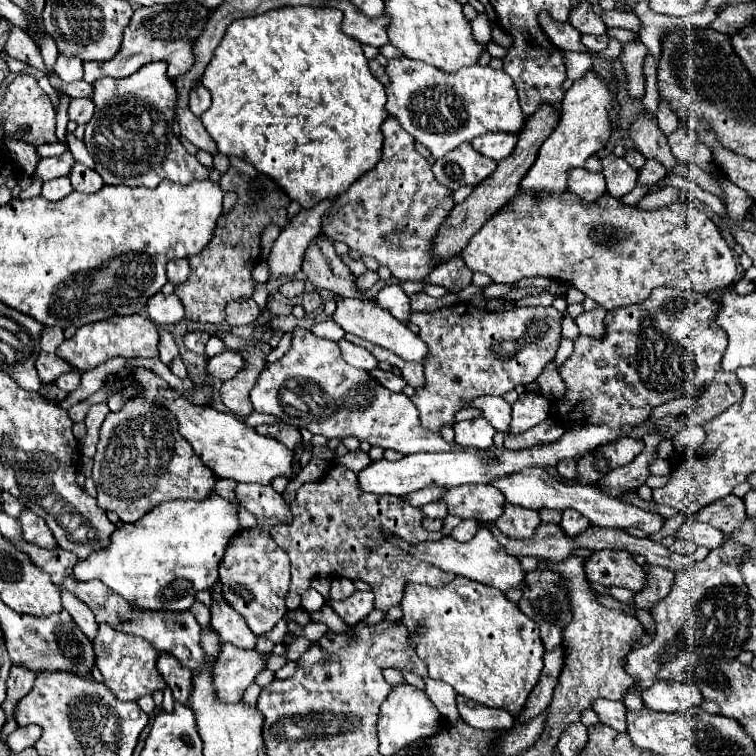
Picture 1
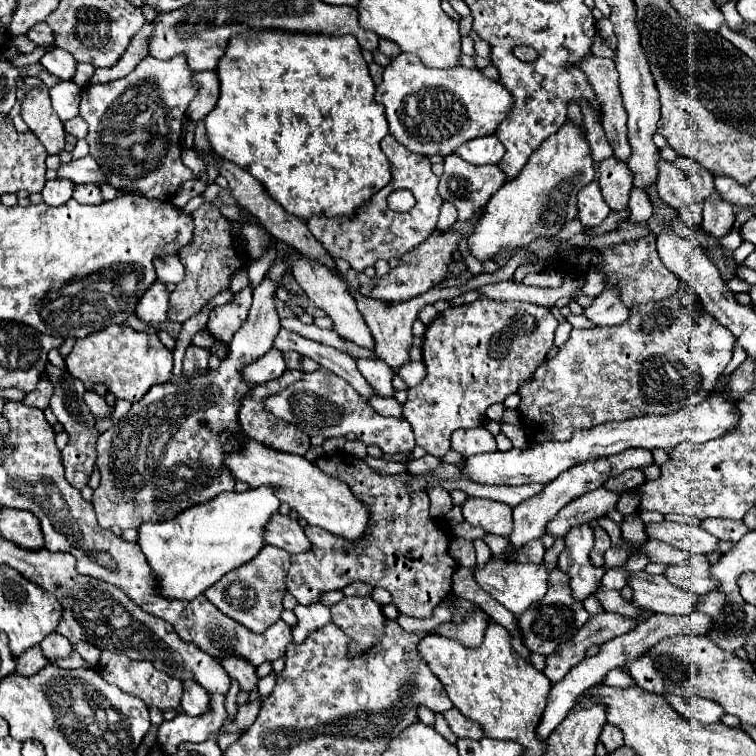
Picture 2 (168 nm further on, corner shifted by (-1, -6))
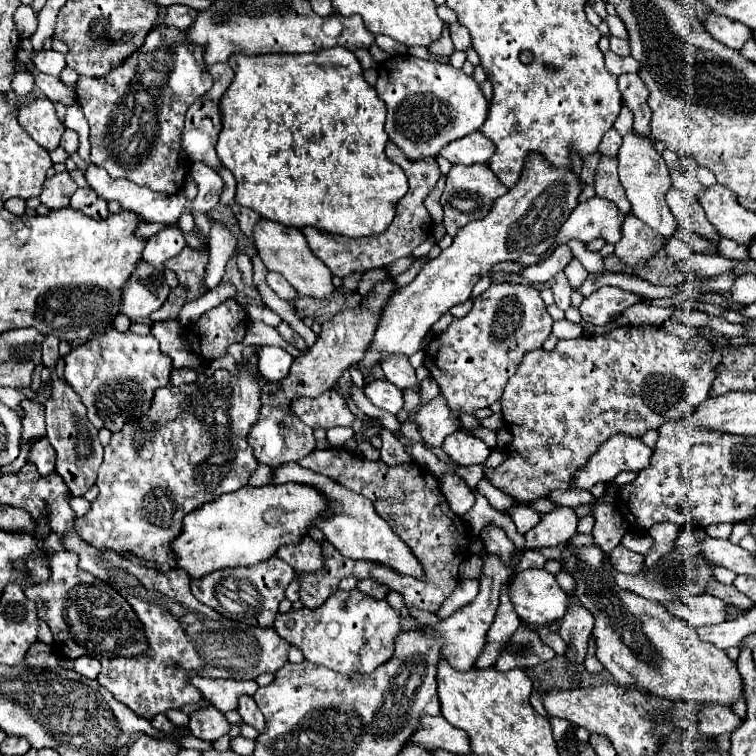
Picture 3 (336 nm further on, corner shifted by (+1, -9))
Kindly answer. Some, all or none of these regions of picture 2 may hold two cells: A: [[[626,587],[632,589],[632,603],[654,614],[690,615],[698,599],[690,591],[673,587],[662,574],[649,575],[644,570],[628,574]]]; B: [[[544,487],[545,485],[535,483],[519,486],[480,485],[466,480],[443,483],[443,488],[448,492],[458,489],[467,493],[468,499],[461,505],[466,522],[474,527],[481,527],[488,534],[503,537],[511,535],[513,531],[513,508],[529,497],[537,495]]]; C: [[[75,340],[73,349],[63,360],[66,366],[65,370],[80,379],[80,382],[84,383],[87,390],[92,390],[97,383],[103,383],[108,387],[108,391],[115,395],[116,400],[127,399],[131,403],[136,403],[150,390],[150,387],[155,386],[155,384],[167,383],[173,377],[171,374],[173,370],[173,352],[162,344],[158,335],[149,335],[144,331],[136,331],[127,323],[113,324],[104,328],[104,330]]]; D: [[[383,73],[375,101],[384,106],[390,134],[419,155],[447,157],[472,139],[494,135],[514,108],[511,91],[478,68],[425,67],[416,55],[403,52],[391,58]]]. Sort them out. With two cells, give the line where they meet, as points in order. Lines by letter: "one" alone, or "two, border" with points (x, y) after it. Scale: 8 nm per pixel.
A: one
B: two, border (468, 496), (500, 500), (513, 507)
C: one
D: one

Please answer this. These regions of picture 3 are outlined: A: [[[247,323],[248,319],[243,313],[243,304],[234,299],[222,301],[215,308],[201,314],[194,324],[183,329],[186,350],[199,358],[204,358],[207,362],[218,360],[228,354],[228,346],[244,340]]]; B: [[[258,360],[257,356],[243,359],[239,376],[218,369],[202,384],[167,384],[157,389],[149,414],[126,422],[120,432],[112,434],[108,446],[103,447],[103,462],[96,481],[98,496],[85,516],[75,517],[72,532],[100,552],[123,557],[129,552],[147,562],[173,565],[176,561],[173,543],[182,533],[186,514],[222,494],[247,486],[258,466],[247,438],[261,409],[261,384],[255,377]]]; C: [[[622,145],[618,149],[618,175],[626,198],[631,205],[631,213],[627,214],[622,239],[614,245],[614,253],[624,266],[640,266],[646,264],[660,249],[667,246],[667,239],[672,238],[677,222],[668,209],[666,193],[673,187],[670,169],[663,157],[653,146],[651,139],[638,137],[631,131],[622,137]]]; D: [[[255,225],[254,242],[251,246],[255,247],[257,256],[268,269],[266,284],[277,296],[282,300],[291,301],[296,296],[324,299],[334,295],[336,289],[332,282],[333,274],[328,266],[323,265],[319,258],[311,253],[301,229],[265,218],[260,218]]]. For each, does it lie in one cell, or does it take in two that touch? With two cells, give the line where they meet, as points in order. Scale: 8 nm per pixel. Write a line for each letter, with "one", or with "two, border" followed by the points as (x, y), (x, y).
A: one
B: one
C: two, border (631, 214), (649, 225), (667, 238)
D: two, border (268, 271), (277, 271), (295, 289), (298, 295)

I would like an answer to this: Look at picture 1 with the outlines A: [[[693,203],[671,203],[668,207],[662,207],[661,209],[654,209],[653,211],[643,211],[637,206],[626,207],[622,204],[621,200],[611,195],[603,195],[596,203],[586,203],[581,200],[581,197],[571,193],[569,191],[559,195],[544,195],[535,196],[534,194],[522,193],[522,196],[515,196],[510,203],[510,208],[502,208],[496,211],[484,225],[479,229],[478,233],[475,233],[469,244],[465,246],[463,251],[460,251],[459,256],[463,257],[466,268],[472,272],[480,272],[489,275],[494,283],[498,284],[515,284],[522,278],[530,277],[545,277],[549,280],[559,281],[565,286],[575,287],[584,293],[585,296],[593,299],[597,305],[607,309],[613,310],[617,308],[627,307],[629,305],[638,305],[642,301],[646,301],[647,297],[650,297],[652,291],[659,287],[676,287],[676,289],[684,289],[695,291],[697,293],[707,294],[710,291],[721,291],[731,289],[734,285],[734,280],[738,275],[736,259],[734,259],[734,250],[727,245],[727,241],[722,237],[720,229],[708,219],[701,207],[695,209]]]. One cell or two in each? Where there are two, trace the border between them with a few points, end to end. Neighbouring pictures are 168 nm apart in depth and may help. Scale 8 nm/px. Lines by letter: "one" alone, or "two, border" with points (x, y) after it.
A: one

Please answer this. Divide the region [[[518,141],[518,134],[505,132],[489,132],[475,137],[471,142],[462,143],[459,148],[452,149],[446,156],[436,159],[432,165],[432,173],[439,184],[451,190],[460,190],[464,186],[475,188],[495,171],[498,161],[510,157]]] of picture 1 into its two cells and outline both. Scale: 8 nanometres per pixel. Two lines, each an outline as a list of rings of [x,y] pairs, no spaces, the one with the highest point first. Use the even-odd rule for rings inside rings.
[[[489,132],[473,138],[470,144],[479,154],[498,162],[510,157],[517,141],[518,134]]]
[[[466,142],[441,159],[436,159],[432,173],[439,184],[448,189],[460,190],[464,186],[475,188],[495,171],[497,164],[497,161],[479,154],[470,142]]]

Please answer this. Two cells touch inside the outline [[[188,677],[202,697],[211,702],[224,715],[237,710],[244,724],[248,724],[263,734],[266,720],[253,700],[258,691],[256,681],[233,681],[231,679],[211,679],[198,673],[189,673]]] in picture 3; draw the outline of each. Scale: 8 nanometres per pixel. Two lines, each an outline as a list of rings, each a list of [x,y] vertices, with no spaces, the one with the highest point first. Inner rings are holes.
[[[189,673],[188,677],[191,683],[200,690],[202,697],[211,702],[224,715],[230,711],[238,711],[239,699],[243,695],[254,697],[259,688],[256,681],[215,680],[198,673]]]
[[[243,695],[239,699],[239,708],[237,711],[244,724],[248,724],[258,730],[258,734],[263,734],[266,730],[266,720],[264,715],[259,710],[256,701],[253,700],[253,697],[246,697]]]

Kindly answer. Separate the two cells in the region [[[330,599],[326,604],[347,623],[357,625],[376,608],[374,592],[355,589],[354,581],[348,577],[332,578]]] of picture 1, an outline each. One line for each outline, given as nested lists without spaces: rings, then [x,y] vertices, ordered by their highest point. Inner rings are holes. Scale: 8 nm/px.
[[[348,577],[332,578],[330,600],[346,599],[352,593],[355,593],[354,581]]]
[[[355,590],[346,599],[326,600],[326,604],[347,623],[357,625],[376,608],[374,592],[361,592]]]

